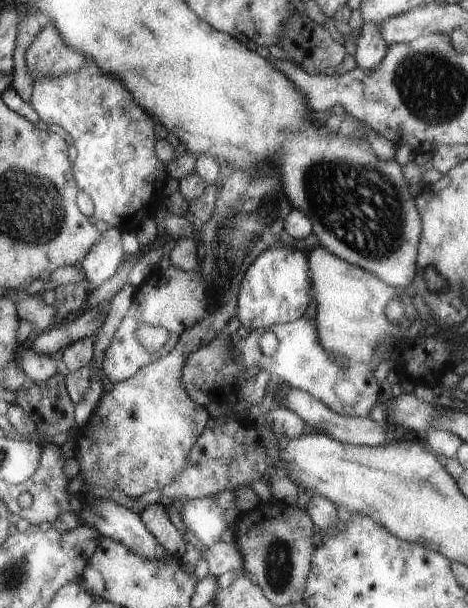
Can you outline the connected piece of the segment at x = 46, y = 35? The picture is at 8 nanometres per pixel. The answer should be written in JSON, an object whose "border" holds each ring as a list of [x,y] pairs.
{"border":[[[48,21],[46,27],[40,29],[40,33],[34,37],[34,41],[26,48],[25,66],[30,75],[60,75],[75,72],[84,65],[84,57],[76,55],[74,51],[68,51],[64,43],[60,43],[60,37],[56,35],[56,29]]]}

